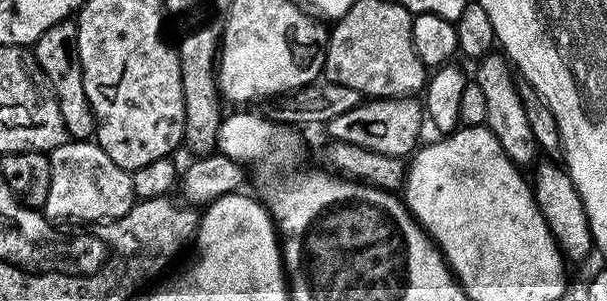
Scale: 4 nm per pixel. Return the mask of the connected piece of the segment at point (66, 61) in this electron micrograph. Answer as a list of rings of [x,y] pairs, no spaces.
[[[70,21],[55,25],[55,29],[47,29],[47,33],[43,33],[43,37],[37,42],[35,48],[37,56],[37,64],[41,66],[41,74],[47,80],[48,86],[51,88],[52,98],[57,100],[59,109],[61,110],[61,125],[64,134],[73,141],[89,141],[97,134],[97,118],[89,104],[87,97],[87,89],[83,81],[83,69],[81,68],[81,58],[77,56],[77,24]]]

